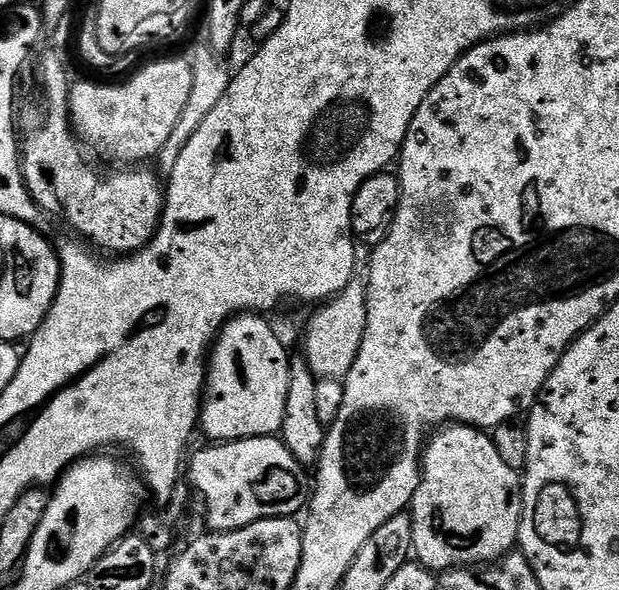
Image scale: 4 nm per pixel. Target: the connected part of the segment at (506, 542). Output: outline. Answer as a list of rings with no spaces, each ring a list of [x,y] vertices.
[[[449,424],[438,429],[428,439],[421,455],[421,479],[419,488],[415,492],[411,503],[411,517],[413,519],[413,552],[416,561],[426,566],[428,570],[443,571],[456,570],[458,568],[472,568],[482,564],[492,564],[505,557],[518,545],[517,533],[521,527],[521,483],[522,475],[516,470],[507,468],[507,463],[495,452],[495,444],[492,437],[484,429],[475,426],[462,426],[460,424]]]

